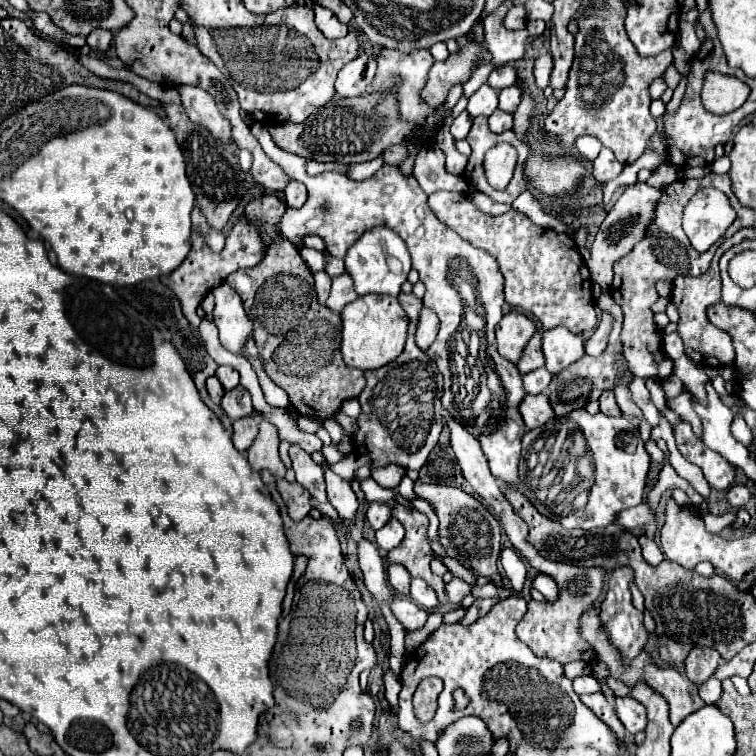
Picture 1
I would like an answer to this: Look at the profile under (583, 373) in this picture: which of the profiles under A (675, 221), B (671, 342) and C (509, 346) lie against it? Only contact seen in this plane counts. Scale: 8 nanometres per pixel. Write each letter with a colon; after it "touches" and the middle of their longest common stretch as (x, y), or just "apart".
A: touches (622, 318)
B: apart
C: apart

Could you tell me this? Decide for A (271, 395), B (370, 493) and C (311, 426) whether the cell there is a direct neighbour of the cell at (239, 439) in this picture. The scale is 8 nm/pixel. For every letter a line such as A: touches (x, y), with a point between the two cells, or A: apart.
A: apart
B: apart
C: apart

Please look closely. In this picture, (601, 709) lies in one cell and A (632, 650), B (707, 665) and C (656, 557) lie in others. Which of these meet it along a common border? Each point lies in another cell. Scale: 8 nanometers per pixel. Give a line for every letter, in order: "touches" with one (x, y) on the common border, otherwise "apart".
A: apart
B: apart
C: apart

